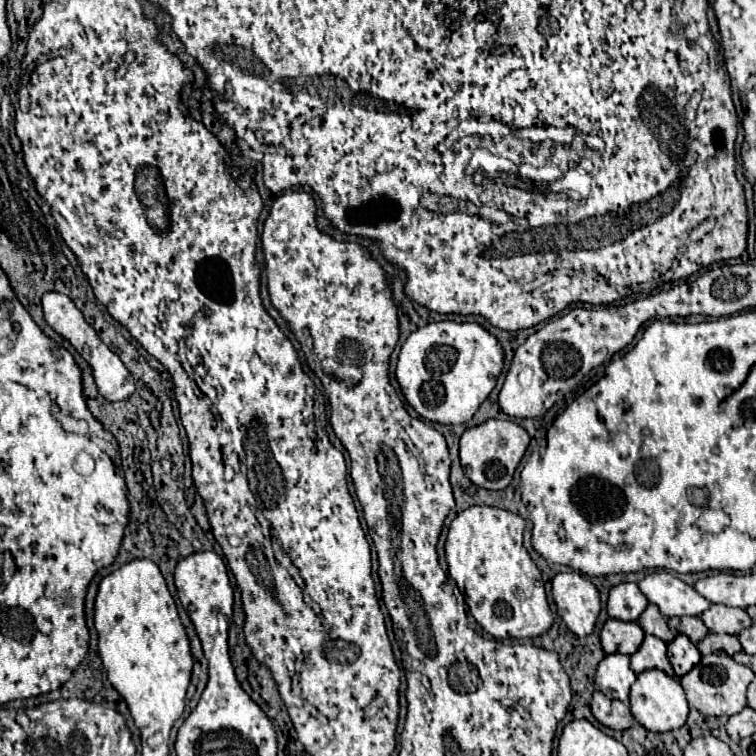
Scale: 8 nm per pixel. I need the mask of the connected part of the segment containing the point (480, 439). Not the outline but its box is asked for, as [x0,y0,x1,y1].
[459,419,529,491]

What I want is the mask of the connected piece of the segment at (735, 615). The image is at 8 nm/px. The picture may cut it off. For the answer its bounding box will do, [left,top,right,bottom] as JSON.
[701,605,751,635]

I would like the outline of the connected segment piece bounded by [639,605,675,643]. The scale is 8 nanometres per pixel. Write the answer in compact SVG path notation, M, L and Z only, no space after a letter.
M649 605L649 607L643 611L643 615L639 617L639 625L643 627L645 633L655 635L655 637L663 639L665 643L669 643L669 641L675 637L673 631L667 627L665 617L659 613L659 607L655 607L655 605Z

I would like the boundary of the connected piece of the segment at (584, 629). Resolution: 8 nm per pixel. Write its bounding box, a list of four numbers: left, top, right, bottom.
[553,571,601,637]

